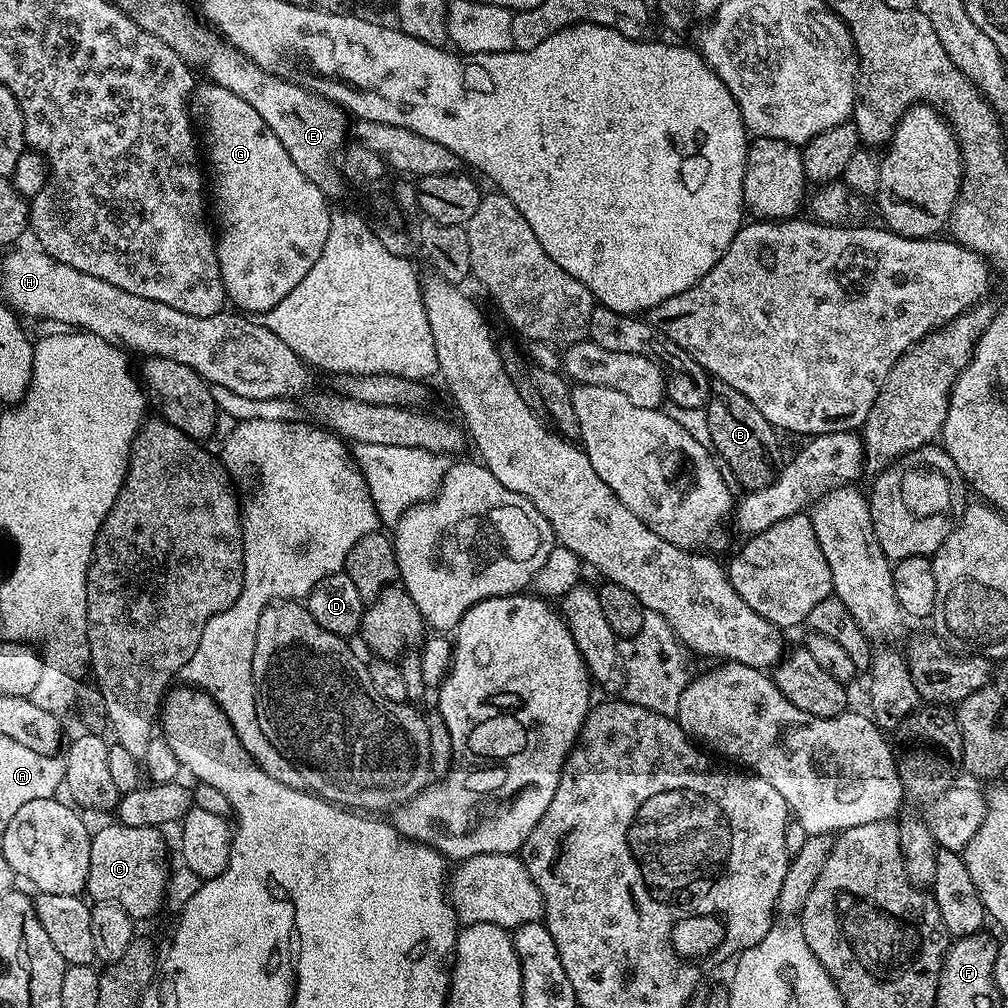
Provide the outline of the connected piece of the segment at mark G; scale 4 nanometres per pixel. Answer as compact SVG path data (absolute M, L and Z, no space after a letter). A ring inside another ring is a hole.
M204 82L204 85L197 87L193 91L190 101L190 115L204 132L208 132L202 136L202 144L208 147L208 160L206 156L206 164L212 167L212 176L210 172L210 200L216 203L216 212L214 208L214 224L218 229L218 239L216 242L216 253L218 254L218 266L222 270L222 282L224 283L224 295L229 301L232 300L237 309L244 314L262 314L266 310L270 310L274 306L278 306L278 302L282 302L282 298L286 298L286 294L290 294L290 290L294 290L294 286L298 286L298 282L302 282L302 278L310 272L310 266L314 266L322 252L322 246L326 244L326 234L330 234L330 218L332 212L328 208L328 200L324 197L325 189L319 184L315 184L310 178L306 178L306 174L302 174L302 170L298 170L298 166L294 166L294 162L290 159L290 154L286 154L286 146L282 146L282 142L278 142L278 138L274 135L274 130L270 130L270 126L266 126L266 122L262 122L262 117L258 115L258 110L254 110L254 106L250 106L250 102L242 102L242 98L238 98L238 94L230 94L230 90L226 90L222 86L211 82Z

